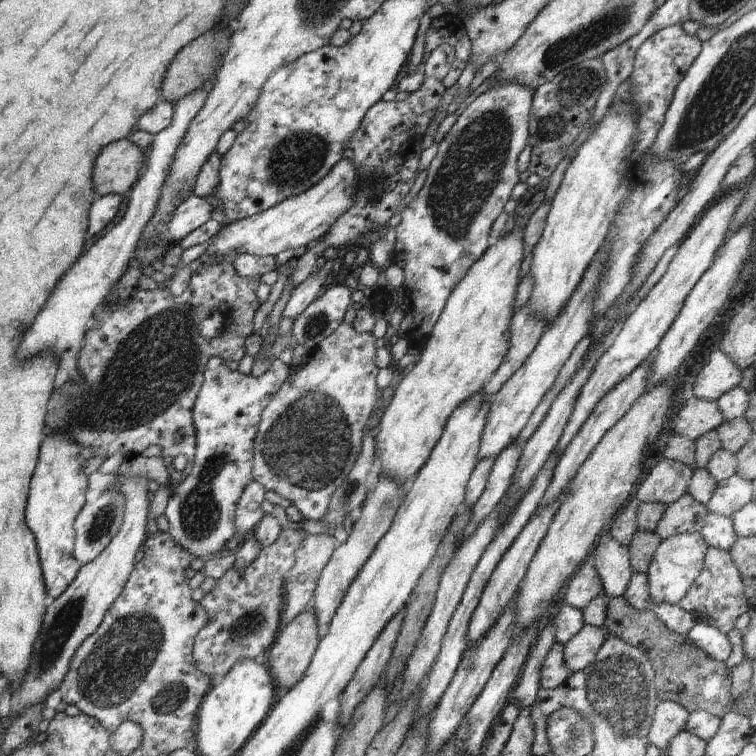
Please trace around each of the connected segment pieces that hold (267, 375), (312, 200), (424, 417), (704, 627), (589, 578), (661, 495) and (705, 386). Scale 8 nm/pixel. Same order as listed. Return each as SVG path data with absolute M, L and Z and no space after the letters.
M212 357L207 362L203 374L204 382L192 408L192 420L196 431L194 466L182 482L173 485L170 500L163 512L170 525L170 538L174 540L174 544L178 544L191 554L192 558L205 560L225 554L225 544L236 532L235 510L238 501L246 486L254 480L253 446L262 411L288 379L289 374L289 366L280 359L273 360L269 369L258 378L242 374L238 370L230 370L218 357Z
M340 159L318 184L314 184L306 192L290 196L280 204L254 216L224 224L200 260L206 265L220 262L232 264L238 254L275 257L284 250L307 247L313 241L326 236L332 224L354 206L354 194L358 184L356 176L358 172L355 172L353 160Z
M514 227L512 232L491 242L486 252L476 260L466 276L454 286L446 304L421 351L416 365L395 389L375 431L377 454L384 476L398 480L398 484L415 478L426 464L430 453L444 432L444 426L458 404L481 392L487 378L498 370L510 348L510 322L514 314L516 288L520 284L520 264L524 260L524 230Z
M696 622L687 637L714 660L726 662L732 652L728 635L709 624Z
M590 562L582 564L566 584L565 604L580 610L604 593L599 574Z
M662 459L644 478L638 488L636 501L672 504L687 493L692 474L693 468L688 468L675 460Z
M714 351L695 376L693 396L707 401L717 401L720 396L740 385L742 371L724 352Z

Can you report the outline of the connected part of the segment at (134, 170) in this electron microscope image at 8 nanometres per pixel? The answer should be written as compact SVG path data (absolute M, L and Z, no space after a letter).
M118 140L102 148L94 166L94 192L97 197L123 195L144 171L146 151L126 140Z

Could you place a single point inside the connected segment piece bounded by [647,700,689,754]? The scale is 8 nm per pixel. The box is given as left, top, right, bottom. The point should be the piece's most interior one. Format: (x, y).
(670, 718)

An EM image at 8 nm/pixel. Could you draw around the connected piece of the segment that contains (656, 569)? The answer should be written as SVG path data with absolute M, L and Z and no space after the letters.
M700 532L682 533L661 539L647 572L648 588L653 604L668 603L679 606L690 590L692 583L704 568L704 559L709 546Z

